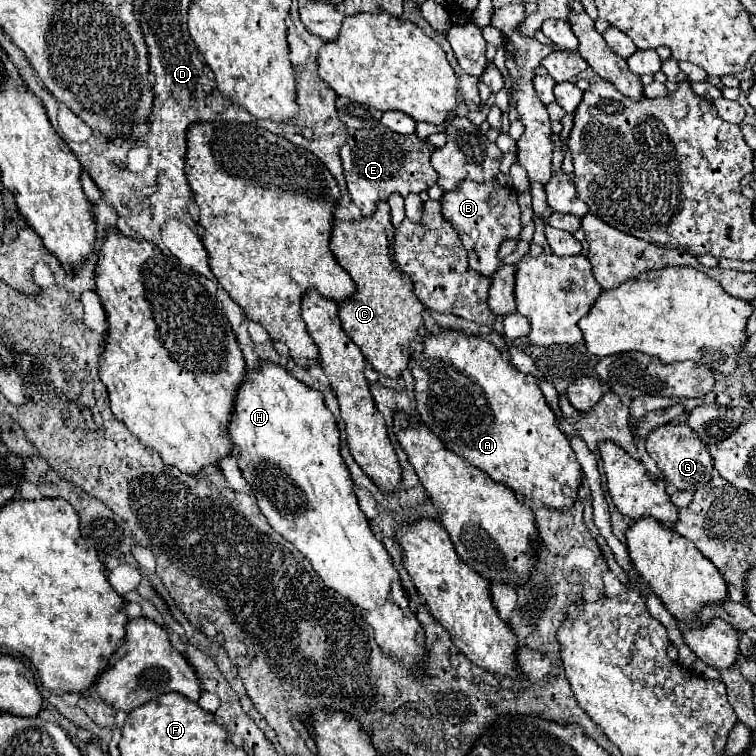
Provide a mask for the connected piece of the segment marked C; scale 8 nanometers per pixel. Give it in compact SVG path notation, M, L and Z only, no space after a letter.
M381 202L377 204L377 212L369 218L351 220L351 222L333 222L333 240L331 250L335 254L337 264L353 278L355 282L355 294L339 304L339 316L343 330L349 334L349 338L361 348L363 356L369 360L369 364L383 376L397 378L409 362L409 346L413 340L419 338L419 328L423 328L423 304L413 294L413 284L409 276L401 270L397 270L397 264L393 260L393 224L389 216L389 204Z

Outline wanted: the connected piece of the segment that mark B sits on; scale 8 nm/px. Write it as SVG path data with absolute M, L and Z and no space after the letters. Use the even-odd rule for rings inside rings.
M463 180L463 184L459 184L453 192L443 194L441 210L443 210L445 220L449 220L453 224L453 228L457 228L457 232L463 240L463 246L469 252L469 268L473 268L475 272L479 272L487 278L491 278L499 266L517 264L517 260L521 260L529 252L529 244L519 238L521 212L519 212L519 204L517 204L517 194L511 186L501 186L497 180L485 182L485 184L477 184L473 180ZM507 238L515 238L517 248L507 258L501 260L501 258L497 258L497 254L499 254L501 244Z

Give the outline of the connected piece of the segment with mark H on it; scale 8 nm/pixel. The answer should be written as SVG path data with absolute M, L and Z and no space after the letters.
M259 360L259 366L257 368L247 368L245 372L247 380L243 380L243 384L237 388L237 396L235 396L235 408L233 408L233 414L231 414L231 422L229 422L229 436L233 440L233 456L237 458L237 464L239 464L239 470L241 474L245 476L245 480L251 484L251 490L257 498L257 506L259 510L263 512L263 516L267 518L267 522L271 524L271 528L275 528L275 532L279 532L285 540L289 540L303 556L309 558L309 562L313 564L315 572L323 578L323 582L337 590L341 596L345 596L347 600L351 600L365 616L365 622L373 626L375 630L375 640L377 644L381 644L383 652L385 654L391 654L395 658L399 658L407 668L413 668L415 664L421 662L421 656L425 656L425 648L423 648L423 628L421 624L417 622L415 614L411 612L409 608L409 602L405 598L405 590L401 586L401 580L399 580L399 574L397 570L393 568L393 562L391 562L391 556L387 554L385 546L373 536L371 528L369 528L369 522L365 518L365 514L361 512L359 504L357 504L357 496L353 492L353 480L349 476L349 470L339 454L339 430L337 430L337 424L335 424L335 418L333 414L327 410L327 406L323 404L323 394L311 386L307 386L305 382L297 380L293 374L289 374L285 368L281 368L279 364L271 364L271 362L263 362Z

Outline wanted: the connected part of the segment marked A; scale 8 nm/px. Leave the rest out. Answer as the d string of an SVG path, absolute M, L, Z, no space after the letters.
M457 330L427 334L423 340L423 354L411 362L411 374L415 378L417 412L423 424L429 426L429 430L433 430L451 452L481 468L493 480L547 508L567 510L573 506L583 472L533 376L519 372L491 342Z

